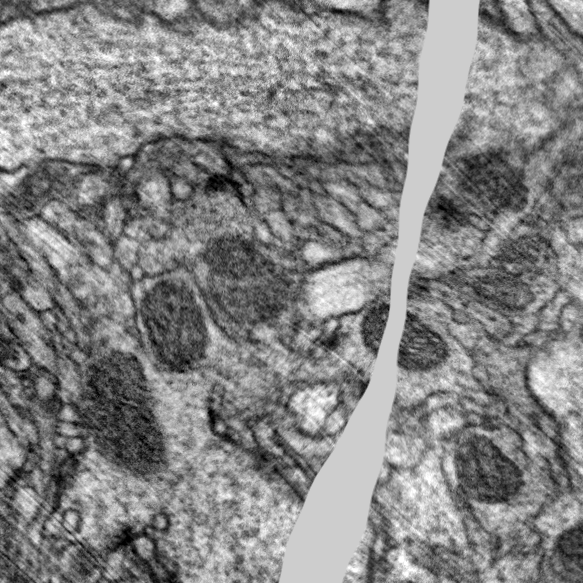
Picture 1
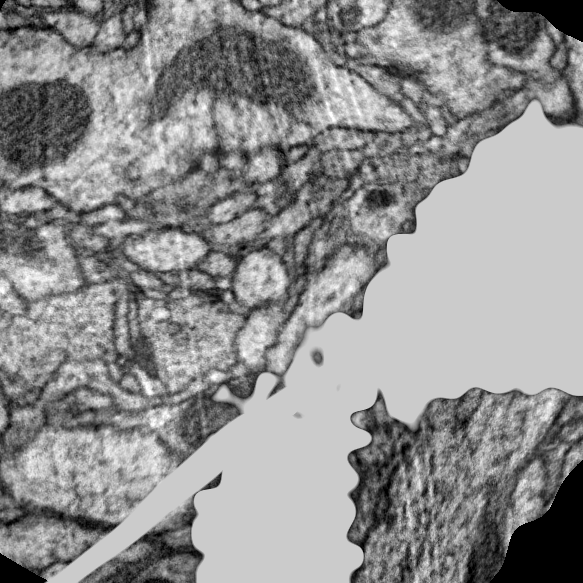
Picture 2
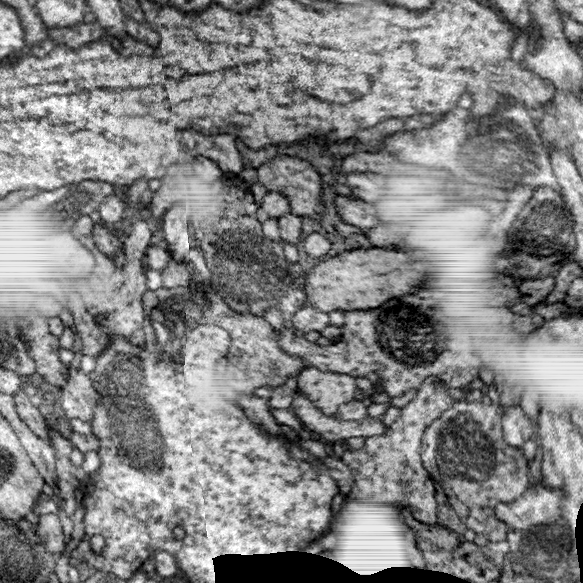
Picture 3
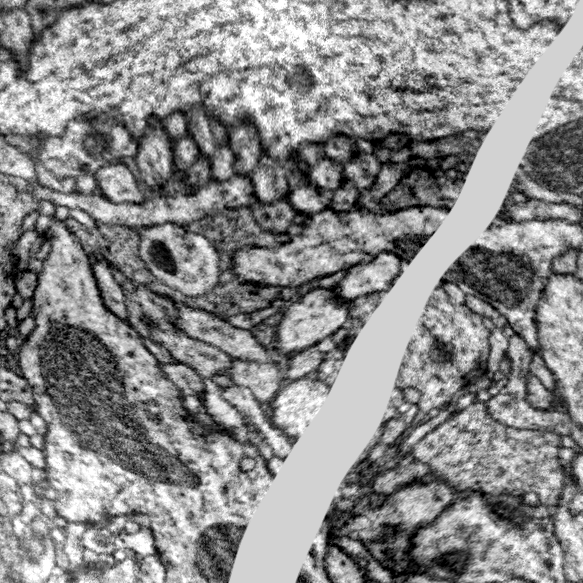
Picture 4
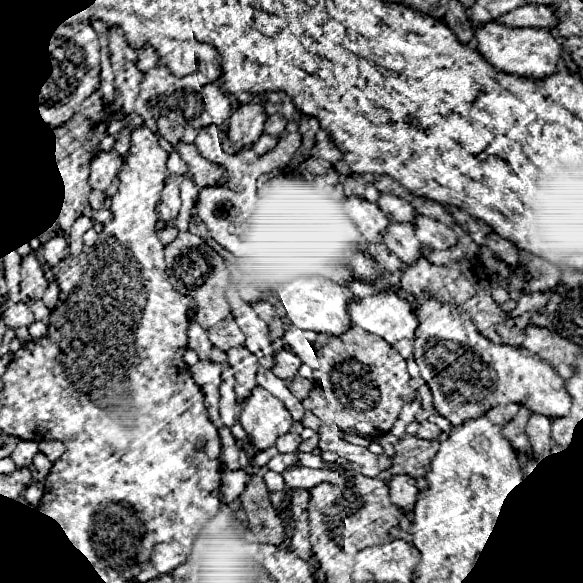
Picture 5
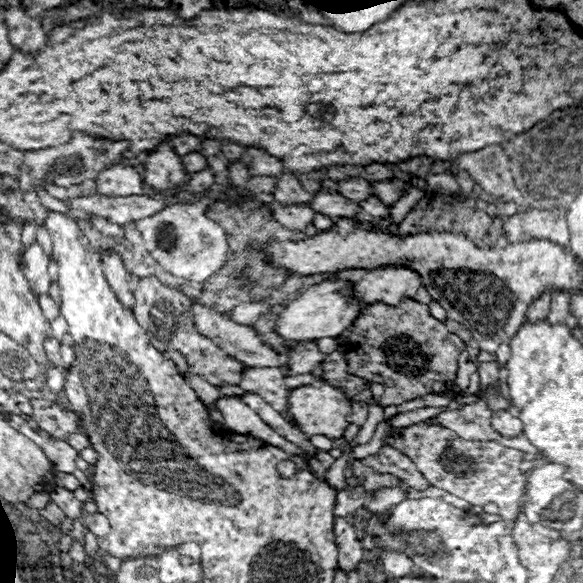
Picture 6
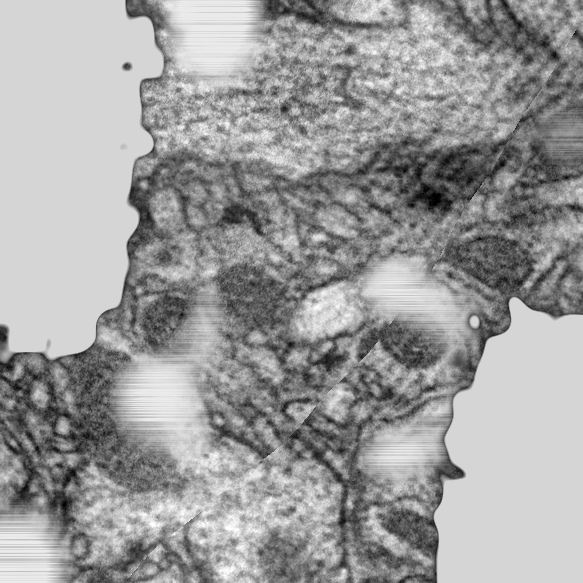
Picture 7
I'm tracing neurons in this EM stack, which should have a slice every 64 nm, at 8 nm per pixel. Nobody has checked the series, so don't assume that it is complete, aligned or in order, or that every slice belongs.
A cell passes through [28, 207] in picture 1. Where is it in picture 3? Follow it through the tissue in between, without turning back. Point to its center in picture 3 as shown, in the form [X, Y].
[54, 211]

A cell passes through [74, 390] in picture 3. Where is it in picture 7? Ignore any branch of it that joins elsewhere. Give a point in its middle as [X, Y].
[57, 376]

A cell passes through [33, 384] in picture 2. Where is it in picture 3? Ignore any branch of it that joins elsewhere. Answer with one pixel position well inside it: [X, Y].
[466, 451]

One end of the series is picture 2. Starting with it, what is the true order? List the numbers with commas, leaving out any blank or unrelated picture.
2, 4, 6, 5, 7, 1, 3

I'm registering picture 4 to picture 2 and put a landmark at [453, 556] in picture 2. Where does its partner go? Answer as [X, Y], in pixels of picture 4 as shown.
[403, 30]

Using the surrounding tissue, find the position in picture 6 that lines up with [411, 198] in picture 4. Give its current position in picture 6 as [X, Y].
[432, 221]

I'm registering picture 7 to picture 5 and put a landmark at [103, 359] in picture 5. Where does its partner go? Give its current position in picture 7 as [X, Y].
[141, 454]

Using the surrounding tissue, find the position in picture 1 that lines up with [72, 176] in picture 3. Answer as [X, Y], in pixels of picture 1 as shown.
[32, 155]

